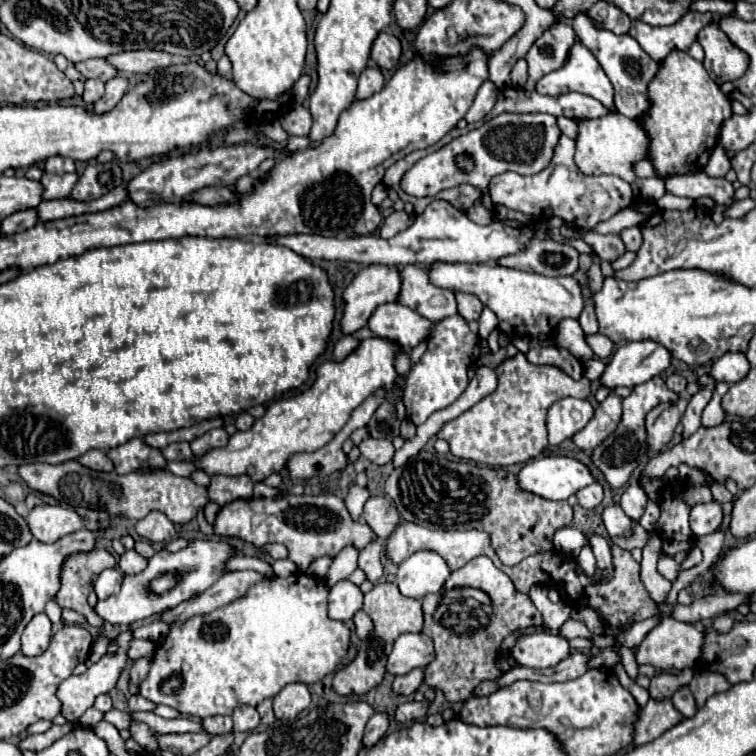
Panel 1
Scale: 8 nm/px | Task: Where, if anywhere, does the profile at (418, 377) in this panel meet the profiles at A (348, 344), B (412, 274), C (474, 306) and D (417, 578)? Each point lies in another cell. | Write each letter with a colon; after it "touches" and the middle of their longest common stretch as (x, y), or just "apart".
A: apart
B: touches (445, 317)
C: touches (462, 317)
D: apart

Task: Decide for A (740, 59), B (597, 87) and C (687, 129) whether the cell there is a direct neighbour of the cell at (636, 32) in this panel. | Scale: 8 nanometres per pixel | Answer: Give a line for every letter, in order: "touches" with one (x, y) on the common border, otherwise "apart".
A: touches (703, 27)
B: apart
C: touches (672, 51)

